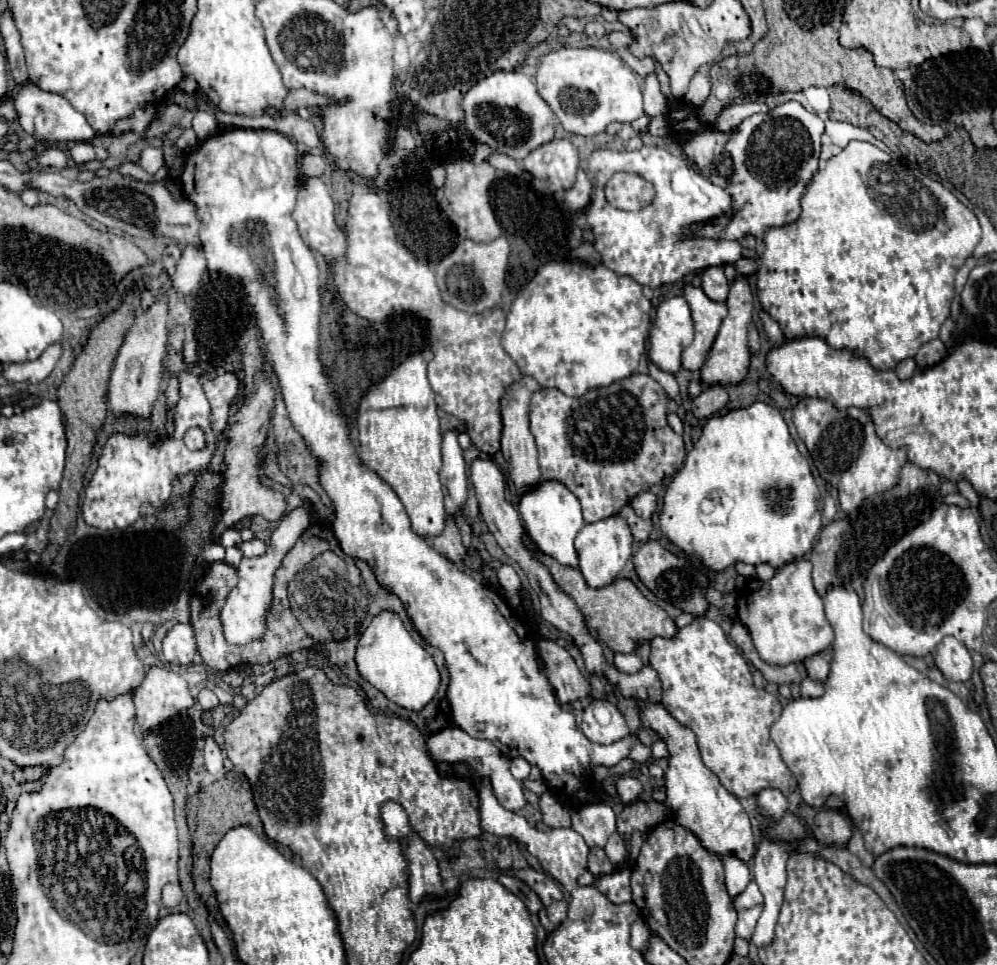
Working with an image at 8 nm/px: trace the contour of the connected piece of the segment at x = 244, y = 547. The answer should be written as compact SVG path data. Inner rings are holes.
M254 538L254 540L250 540L250 542L242 542L242 544L240 544L240 550L242 550L242 554L244 554L246 558L254 558L254 556L262 556L262 554L266 552L266 544L264 544L262 540Z

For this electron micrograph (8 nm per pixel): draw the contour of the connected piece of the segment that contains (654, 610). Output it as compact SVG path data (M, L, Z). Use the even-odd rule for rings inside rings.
M524 534L524 546L528 550L532 550L534 558L538 562L542 562L554 582L558 584L558 588L562 592L566 592L578 606L578 610L584 614L584 620L586 620L586 626L590 630L594 630L600 638L600 642L604 642L610 650L614 652L634 652L638 642L642 640L652 640L654 636L664 636L664 638L672 638L676 634L676 624L674 620L660 608L656 606L654 602L650 602L636 586L632 580L628 578L616 578L614 582L610 582L610 586L602 586L602 588L590 588L586 584L586 580L582 578L580 570L578 568L572 568L572 566L562 566L558 564L554 558L546 556L544 552L538 550L538 546L528 538L528 534Z

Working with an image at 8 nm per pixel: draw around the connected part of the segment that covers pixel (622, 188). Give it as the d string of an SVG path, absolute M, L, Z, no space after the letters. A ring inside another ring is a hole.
M618 172L608 182L608 202L622 210L640 210L654 200L654 186L638 174Z

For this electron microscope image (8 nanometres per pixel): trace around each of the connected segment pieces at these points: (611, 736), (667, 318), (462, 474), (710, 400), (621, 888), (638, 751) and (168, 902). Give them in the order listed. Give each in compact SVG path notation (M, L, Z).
M592 700L590 706L584 708L584 718L580 728L588 740L598 744L612 744L630 734L624 716L608 700Z
M682 296L662 302L656 310L648 358L664 372L676 374L682 368L682 350L692 342L694 326L690 306Z
M458 432L444 434L442 458L444 458L444 464L440 470L440 482L444 490L446 514L454 518L456 512L464 508L466 494L468 494L468 476L466 476L466 464L462 458L462 448L458 444Z
M710 384L702 390L700 396L692 400L692 414L696 418L710 418L720 412L728 402L728 392L722 384Z
M622 868L618 872L600 876L596 880L596 888L610 898L614 904L630 902L632 900L632 890L630 890L630 868Z
M638 742L638 744L632 748L632 752L630 752L630 758L632 758L632 760L636 760L638 764L642 764L642 762L648 762L648 760L650 760L650 748Z
M166 884L164 890L162 890L162 904L166 908L174 908L178 906L182 900L182 890L180 890L180 884Z

